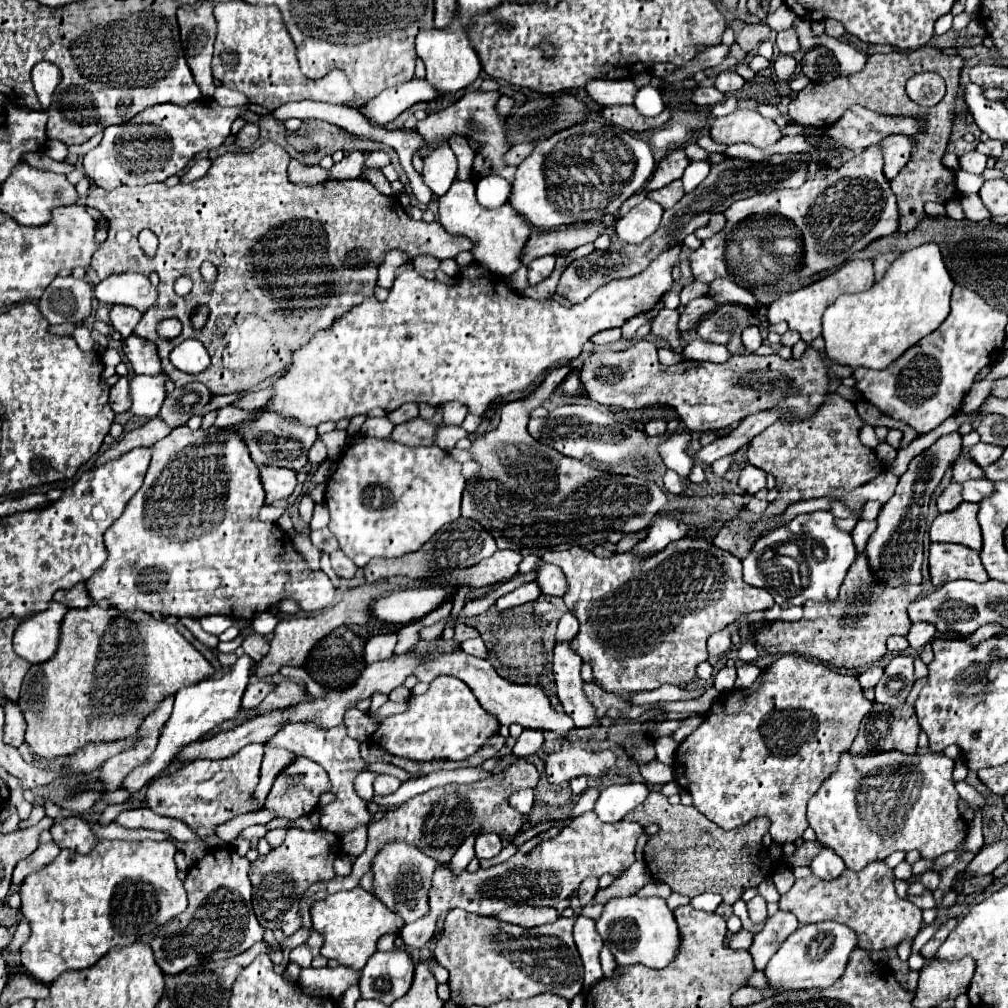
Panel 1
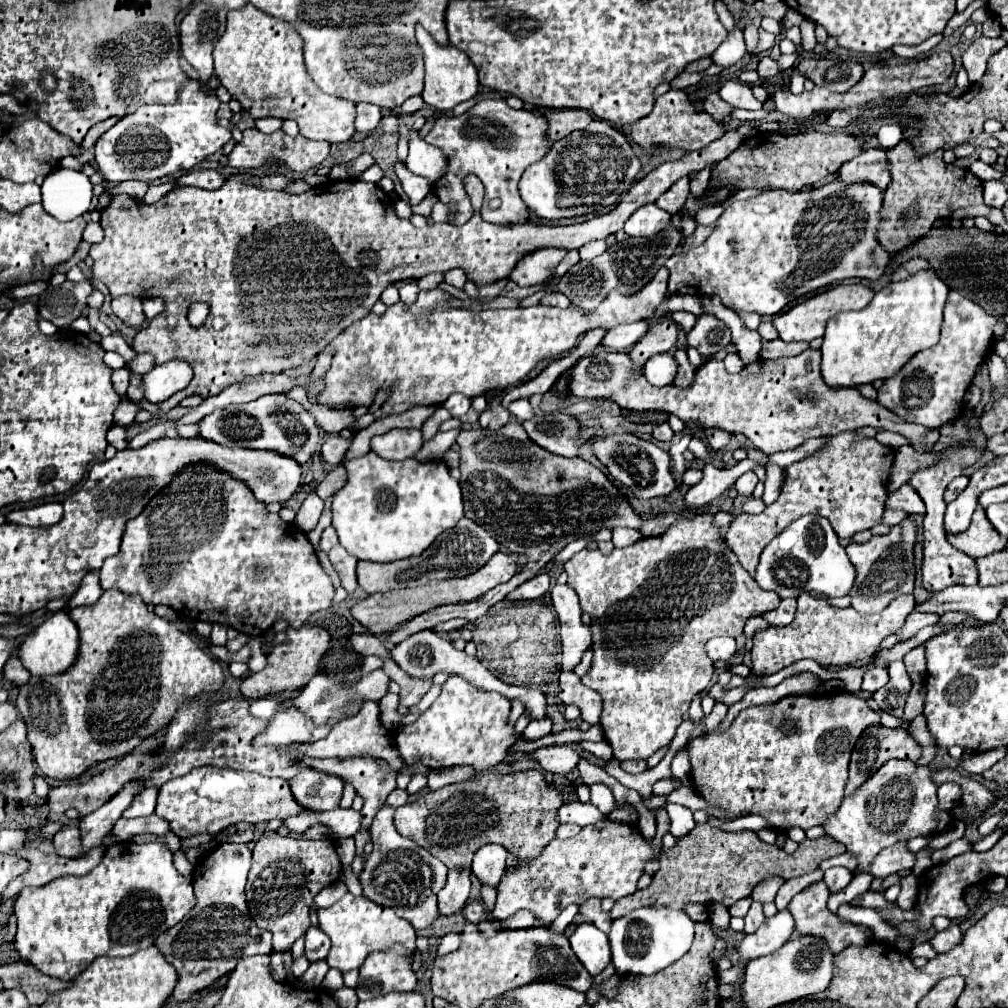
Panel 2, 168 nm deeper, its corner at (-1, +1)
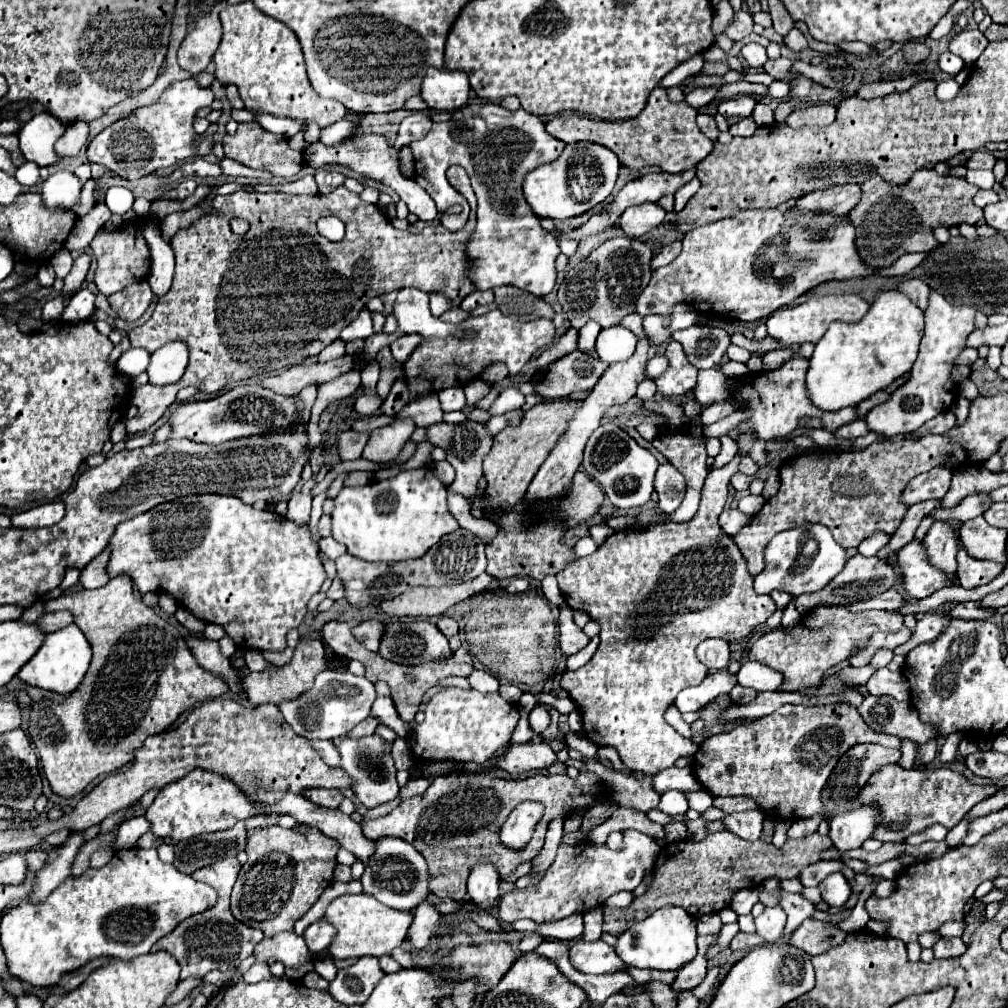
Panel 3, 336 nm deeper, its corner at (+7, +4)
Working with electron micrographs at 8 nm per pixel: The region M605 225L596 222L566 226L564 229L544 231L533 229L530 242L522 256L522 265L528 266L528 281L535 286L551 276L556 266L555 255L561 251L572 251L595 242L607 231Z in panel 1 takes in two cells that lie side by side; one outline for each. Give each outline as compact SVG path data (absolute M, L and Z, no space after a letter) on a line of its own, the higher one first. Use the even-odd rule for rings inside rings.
M596 222L566 226L564 229L544 231L533 229L530 235L530 242L522 256L522 265L529 266L531 261L546 255L555 256L556 253L568 250L572 251L585 245L595 242L599 235L607 231L605 225Z
M546 255L531 261L528 266L528 281L530 286L535 286L540 281L551 276L555 266L556 260L554 256Z

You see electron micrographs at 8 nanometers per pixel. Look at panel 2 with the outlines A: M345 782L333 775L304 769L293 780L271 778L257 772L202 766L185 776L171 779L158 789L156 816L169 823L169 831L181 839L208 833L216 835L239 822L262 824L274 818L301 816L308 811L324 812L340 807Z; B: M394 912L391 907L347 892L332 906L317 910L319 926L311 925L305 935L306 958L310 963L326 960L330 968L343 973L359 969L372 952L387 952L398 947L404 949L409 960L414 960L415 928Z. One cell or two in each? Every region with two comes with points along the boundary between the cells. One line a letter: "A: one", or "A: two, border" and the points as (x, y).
A: two, border (289, 781), (293, 797), (308, 810)
B: two, border (318, 927), (326, 934), (330, 941), (326, 959)

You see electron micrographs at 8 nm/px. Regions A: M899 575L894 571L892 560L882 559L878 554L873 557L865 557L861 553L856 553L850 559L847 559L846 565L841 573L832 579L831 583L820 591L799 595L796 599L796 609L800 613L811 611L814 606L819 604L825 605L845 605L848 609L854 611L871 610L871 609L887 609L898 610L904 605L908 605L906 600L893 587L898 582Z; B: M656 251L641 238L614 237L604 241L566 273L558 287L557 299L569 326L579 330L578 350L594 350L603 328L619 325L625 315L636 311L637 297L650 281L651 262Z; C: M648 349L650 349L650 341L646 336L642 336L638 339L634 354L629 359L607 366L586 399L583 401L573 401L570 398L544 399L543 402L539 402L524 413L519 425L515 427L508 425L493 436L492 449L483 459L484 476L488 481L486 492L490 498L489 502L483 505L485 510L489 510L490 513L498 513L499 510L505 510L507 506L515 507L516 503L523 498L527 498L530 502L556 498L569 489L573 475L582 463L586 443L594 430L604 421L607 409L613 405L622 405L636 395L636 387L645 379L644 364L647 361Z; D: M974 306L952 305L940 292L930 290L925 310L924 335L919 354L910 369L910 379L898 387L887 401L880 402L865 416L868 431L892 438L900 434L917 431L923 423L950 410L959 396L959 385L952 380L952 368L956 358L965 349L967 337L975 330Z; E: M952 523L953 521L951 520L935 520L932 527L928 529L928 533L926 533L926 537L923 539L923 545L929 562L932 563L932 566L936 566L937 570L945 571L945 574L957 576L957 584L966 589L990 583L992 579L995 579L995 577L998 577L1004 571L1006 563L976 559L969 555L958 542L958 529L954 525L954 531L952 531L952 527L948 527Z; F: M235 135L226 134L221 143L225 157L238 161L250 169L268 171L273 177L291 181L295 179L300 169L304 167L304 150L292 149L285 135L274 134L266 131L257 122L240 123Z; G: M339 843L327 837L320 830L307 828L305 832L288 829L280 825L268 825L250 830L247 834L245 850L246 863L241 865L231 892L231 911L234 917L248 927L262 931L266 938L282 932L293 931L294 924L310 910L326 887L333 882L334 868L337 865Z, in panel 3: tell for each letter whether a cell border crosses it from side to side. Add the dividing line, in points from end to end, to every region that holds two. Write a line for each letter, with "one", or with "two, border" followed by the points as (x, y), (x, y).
A: two, border (892, 588), (888, 588), (872, 597), (846, 605)
B: two, border (603, 327), (597, 322), (589, 321), (578, 329)
C: two, border (582, 401), (566, 422), (562, 433), (547, 452), (531, 478), (525, 490), (525, 497)
D: one
E: two, border (959, 544), (956, 553), (955, 574)
F: one
G: one

